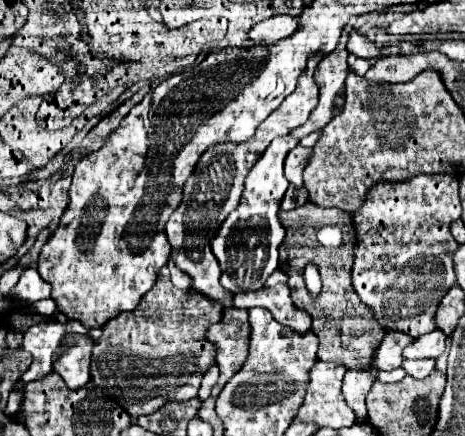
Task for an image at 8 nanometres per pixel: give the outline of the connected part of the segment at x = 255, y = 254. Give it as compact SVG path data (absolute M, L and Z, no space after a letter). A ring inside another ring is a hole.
M289 134L283 138L275 138L267 146L263 156L255 162L255 166L247 174L239 206L227 216L227 220L219 228L219 234L211 240L213 254L223 268L221 284L227 288L227 292L233 292L233 296L239 292L257 290L265 286L265 280L279 266L279 246L283 244L285 228L279 224L277 212L281 198L289 186L287 178L283 176L283 162L287 152L291 152L297 144L299 140ZM259 226L269 226L269 228L265 230Z

